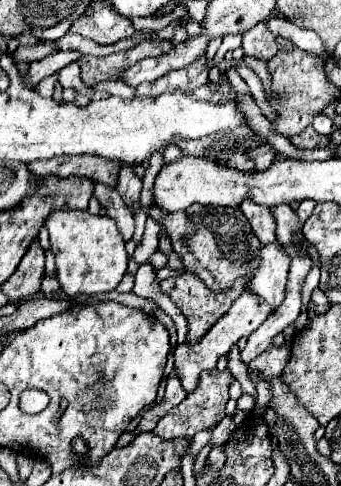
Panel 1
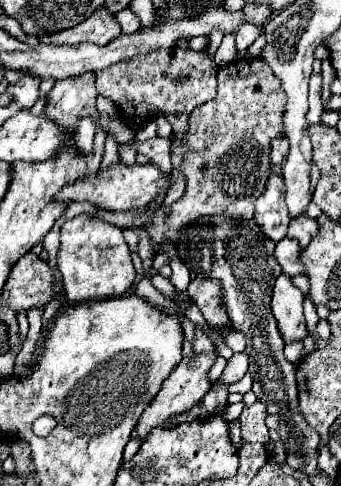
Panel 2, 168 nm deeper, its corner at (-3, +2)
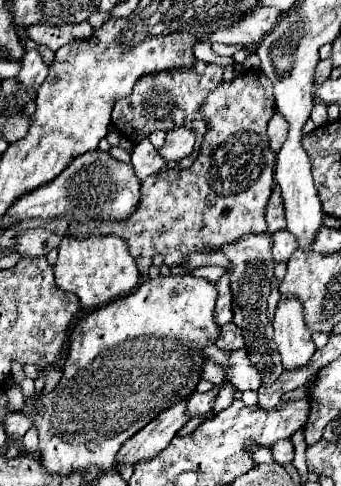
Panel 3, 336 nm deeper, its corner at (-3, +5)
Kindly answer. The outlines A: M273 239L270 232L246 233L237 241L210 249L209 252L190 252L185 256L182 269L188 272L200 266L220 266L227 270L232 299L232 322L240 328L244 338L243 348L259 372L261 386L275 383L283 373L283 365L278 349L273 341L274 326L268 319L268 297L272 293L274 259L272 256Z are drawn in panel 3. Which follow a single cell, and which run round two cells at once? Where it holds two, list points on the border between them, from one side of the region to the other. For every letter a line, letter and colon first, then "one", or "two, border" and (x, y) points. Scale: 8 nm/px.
A: two, border (209, 253), (221, 253), (230, 263), (228, 270)

